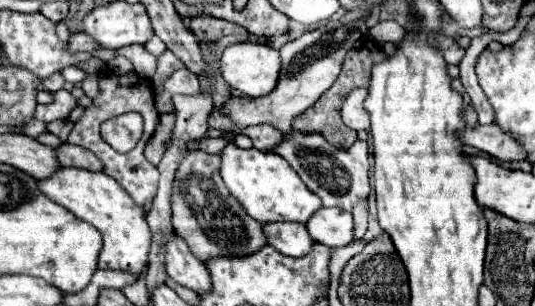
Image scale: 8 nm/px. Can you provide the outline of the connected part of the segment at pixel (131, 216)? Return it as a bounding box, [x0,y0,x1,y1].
[39,168,151,276]

